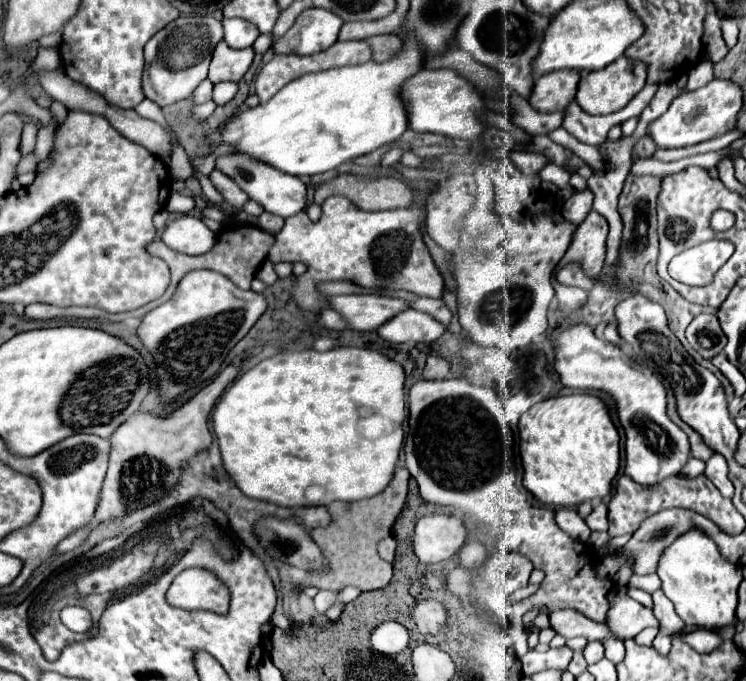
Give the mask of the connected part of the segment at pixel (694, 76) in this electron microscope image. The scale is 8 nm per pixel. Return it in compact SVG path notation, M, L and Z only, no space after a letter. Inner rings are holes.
M703 60L695 68L691 68L691 76L689 76L689 82L687 82L687 90L701 88L703 84L707 84L711 80L713 80L713 64L707 62L707 60Z

